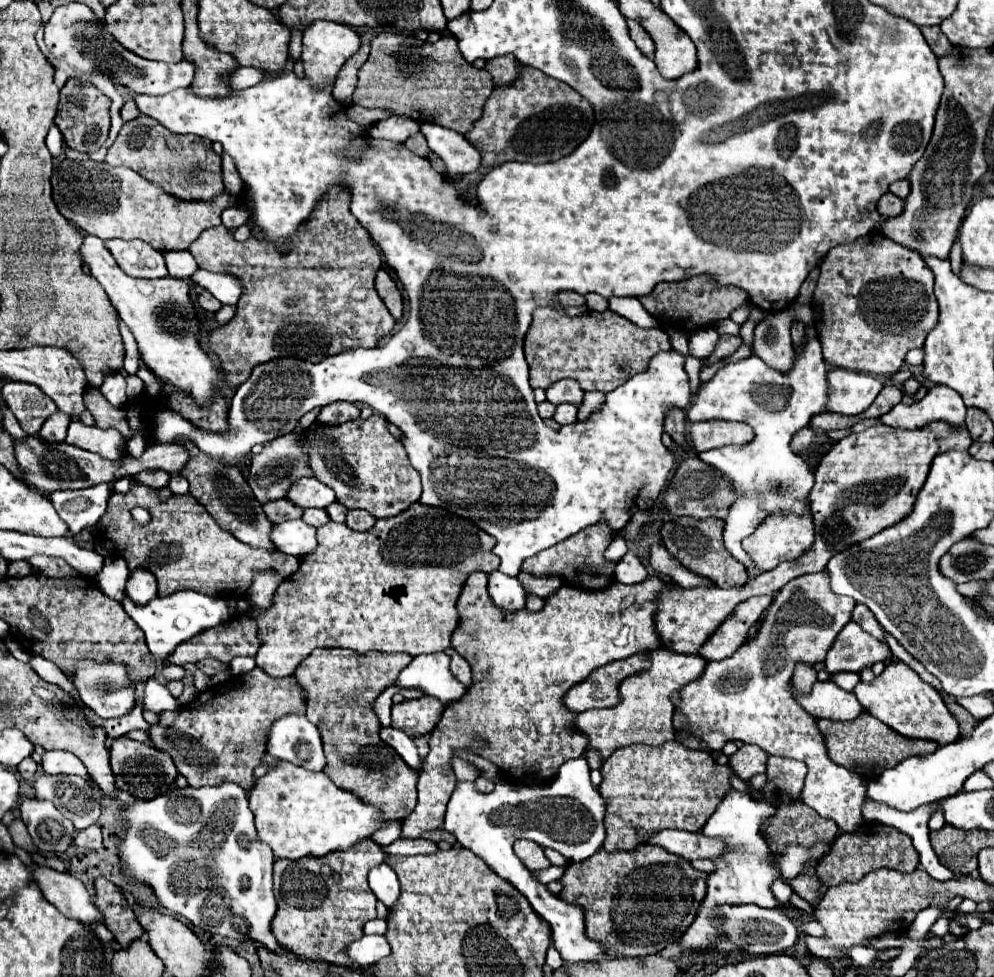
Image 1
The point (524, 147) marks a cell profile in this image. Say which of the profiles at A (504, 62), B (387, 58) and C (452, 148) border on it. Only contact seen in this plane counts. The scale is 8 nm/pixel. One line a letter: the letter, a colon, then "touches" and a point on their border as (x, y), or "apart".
A: touches (514, 82)
B: touches (481, 111)
C: touches (474, 147)

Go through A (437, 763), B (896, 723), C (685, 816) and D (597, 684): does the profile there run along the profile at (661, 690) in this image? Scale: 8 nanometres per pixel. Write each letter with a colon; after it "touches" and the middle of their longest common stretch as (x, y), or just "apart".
A: touches (581, 732)
B: apart
C: touches (639, 743)
D: touches (619, 687)

